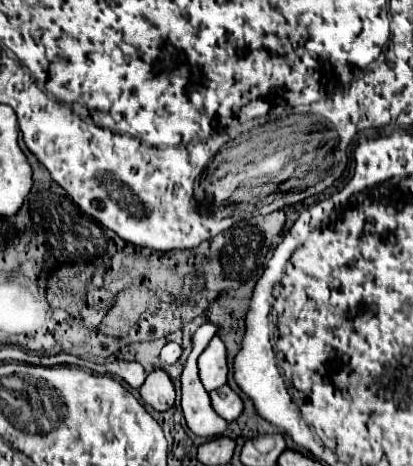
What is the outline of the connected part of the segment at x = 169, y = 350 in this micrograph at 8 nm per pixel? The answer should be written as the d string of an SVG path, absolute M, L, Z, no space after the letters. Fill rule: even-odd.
M171 341L171 343L167 343L167 345L161 349L161 363L173 365L173 363L179 361L181 353L183 353L183 347L181 347L179 343L173 343L173 341Z

